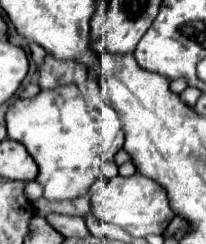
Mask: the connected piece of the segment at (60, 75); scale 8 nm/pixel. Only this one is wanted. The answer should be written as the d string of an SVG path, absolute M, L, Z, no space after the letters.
M50 54L44 60L44 66L40 70L40 90L52 90L60 88L60 84L84 84L88 78L88 72L84 66L74 64L74 62L62 62L52 58Z

